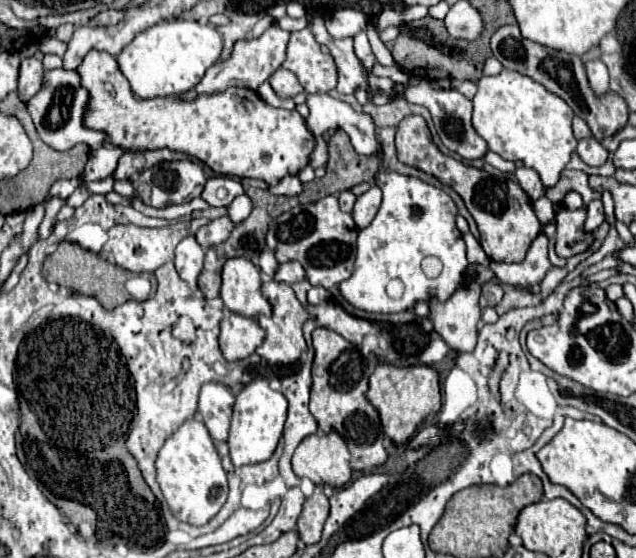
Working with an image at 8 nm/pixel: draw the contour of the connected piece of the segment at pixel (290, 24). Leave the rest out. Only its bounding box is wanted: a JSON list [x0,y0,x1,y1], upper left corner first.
[274,17,306,31]

